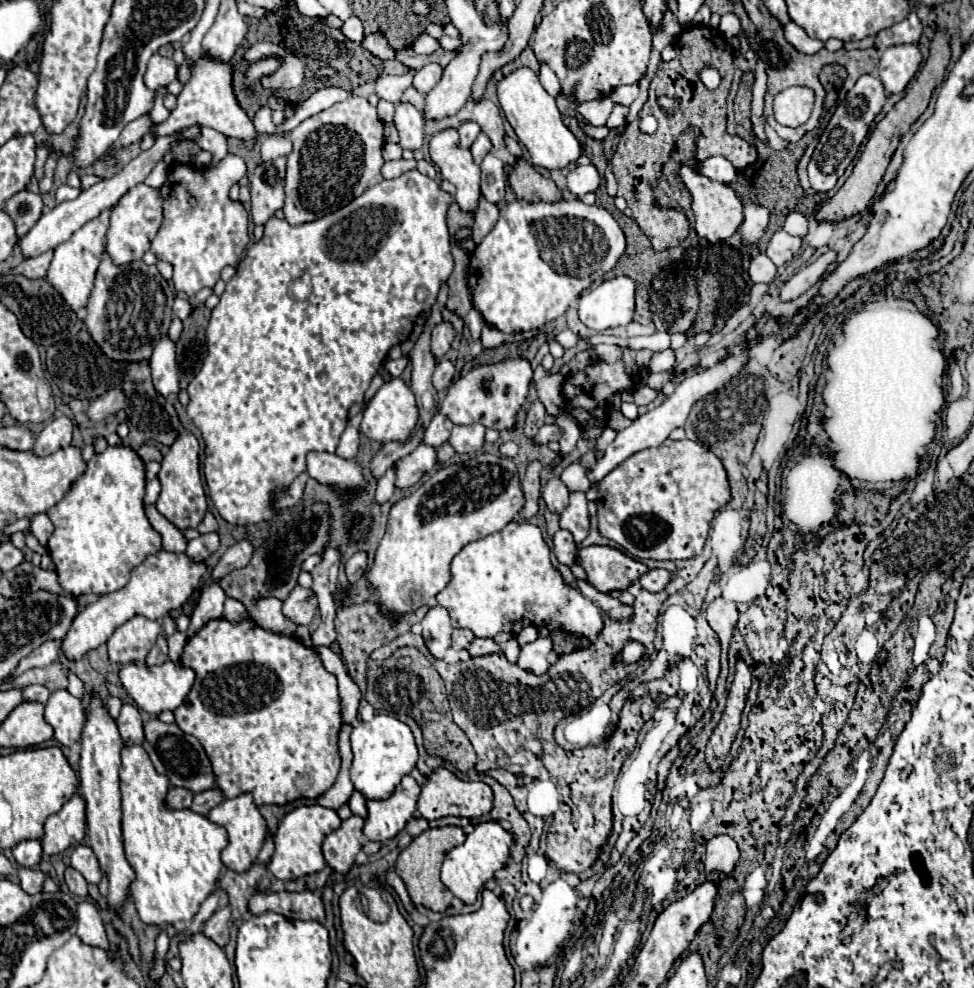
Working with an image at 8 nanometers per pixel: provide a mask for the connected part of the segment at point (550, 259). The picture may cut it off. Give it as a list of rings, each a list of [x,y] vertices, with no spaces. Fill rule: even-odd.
[[[511,201],[501,207],[499,221],[473,249],[467,267],[467,285],[473,295],[473,307],[483,315],[489,327],[503,333],[517,333],[527,329],[543,329],[547,323],[563,317],[571,303],[595,281],[611,271],[625,253],[625,235],[613,215],[599,205],[585,205],[573,201]]]

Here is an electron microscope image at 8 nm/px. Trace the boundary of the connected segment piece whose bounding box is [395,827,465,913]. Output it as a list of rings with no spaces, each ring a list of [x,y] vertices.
[[[441,827],[441,829],[429,829],[425,833],[421,833],[419,837],[415,837],[411,841],[409,847],[405,847],[395,863],[395,873],[405,881],[409,897],[415,905],[423,905],[431,911],[443,913],[449,905],[451,905],[451,891],[441,883],[439,879],[439,869],[443,863],[443,855],[453,849],[455,845],[461,845],[465,841],[465,833],[461,831],[461,827]]]

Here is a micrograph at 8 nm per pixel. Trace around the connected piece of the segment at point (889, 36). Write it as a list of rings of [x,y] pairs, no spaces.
[[[911,11],[901,23],[895,23],[889,29],[883,29],[875,35],[875,47],[877,49],[887,49],[893,45],[903,45],[903,43],[917,43],[921,37],[923,25],[917,17],[915,11]]]

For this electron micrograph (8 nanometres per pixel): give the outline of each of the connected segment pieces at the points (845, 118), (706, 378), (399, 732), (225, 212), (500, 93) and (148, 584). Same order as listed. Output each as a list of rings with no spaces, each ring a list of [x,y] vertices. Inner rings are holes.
[[[863,75],[853,85],[853,89],[847,93],[847,97],[837,105],[831,121],[827,123],[825,131],[819,137],[819,145],[815,147],[809,169],[807,169],[811,187],[817,193],[827,193],[827,191],[831,191],[835,187],[837,179],[845,173],[845,169],[855,159],[855,155],[859,151],[859,145],[867,137],[869,127],[871,127],[875,115],[883,109],[885,101],[887,101],[887,95],[885,95],[883,83],[879,79],[875,79],[873,75]]]
[[[735,345],[735,347],[733,347],[733,353],[731,353],[725,361],[719,361],[715,367],[711,367],[711,369],[707,369],[707,371],[703,371],[703,373],[695,373],[695,375],[687,377],[683,383],[677,385],[675,393],[673,393],[671,397],[667,397],[659,407],[647,411],[645,415],[637,417],[627,429],[619,431],[617,437],[615,437],[615,441],[605,449],[605,455],[603,455],[601,459],[597,459],[597,463],[595,463],[593,469],[587,471],[587,477],[589,477],[589,481],[591,481],[591,487],[589,487],[589,491],[586,492],[587,500],[592,502],[597,500],[599,481],[601,481],[607,473],[611,473],[617,465],[621,465],[627,457],[631,457],[631,455],[635,455],[635,453],[639,453],[639,451],[643,451],[643,449],[659,447],[659,445],[669,437],[669,433],[671,433],[673,429],[683,427],[683,425],[685,425],[685,419],[687,419],[687,415],[689,415],[689,411],[691,411],[691,407],[693,407],[693,403],[699,401],[701,397],[713,393],[713,391],[717,391],[717,389],[719,389],[721,385],[725,385],[731,377],[735,377],[735,375],[743,369],[743,365],[747,363],[747,359],[749,359],[749,357],[747,357],[745,345]]]
[[[385,713],[375,715],[369,723],[359,721],[351,733],[351,747],[351,781],[365,799],[387,799],[399,781],[409,775],[417,763],[417,745],[409,725]]]
[[[227,155],[215,169],[201,173],[191,165],[173,165],[171,175],[161,187],[163,223],[151,243],[157,259],[173,265],[173,285],[189,297],[203,287],[219,281],[221,269],[235,265],[249,243],[249,215],[239,201],[229,201],[229,189],[245,177],[245,163],[235,155]]]
[[[529,67],[515,69],[507,77],[503,77],[497,83],[497,97],[499,105],[505,111],[507,121],[515,129],[519,141],[529,149],[533,165],[545,167],[545,169],[561,169],[575,161],[581,155],[581,145],[575,139],[575,135],[563,125],[561,113],[555,105],[555,99],[545,91],[535,71]]]
[[[159,551],[157,555],[149,555],[145,563],[137,565],[131,571],[129,583],[113,593],[101,595],[95,603],[89,603],[73,621],[67,637],[63,639],[63,651],[67,659],[79,659],[89,649],[95,649],[103,645],[111,633],[123,625],[133,615],[143,615],[147,619],[159,619],[167,615],[169,611],[179,609],[193,593],[193,589],[199,585],[201,577],[207,573],[207,565],[203,561],[189,559],[187,553],[169,553]]]

